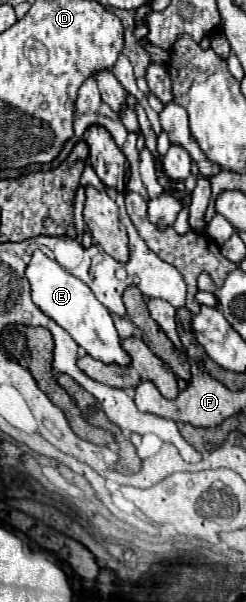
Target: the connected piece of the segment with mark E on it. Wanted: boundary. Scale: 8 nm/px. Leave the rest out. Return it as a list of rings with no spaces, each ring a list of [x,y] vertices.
[[[40,249],[34,251],[34,255],[26,267],[26,277],[32,285],[32,301],[50,319],[54,319],[60,327],[64,327],[72,335],[72,339],[82,349],[86,349],[88,355],[92,355],[94,359],[100,359],[104,363],[130,365],[130,355],[120,347],[120,337],[114,327],[110,311],[96,299],[96,295],[84,281],[70,275],[54,259],[48,259]]]

